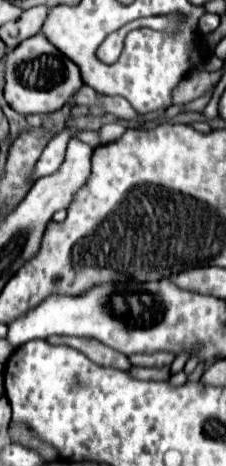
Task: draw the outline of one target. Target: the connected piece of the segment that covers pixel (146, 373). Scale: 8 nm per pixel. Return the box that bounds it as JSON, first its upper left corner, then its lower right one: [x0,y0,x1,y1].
[130,366,170,380]

